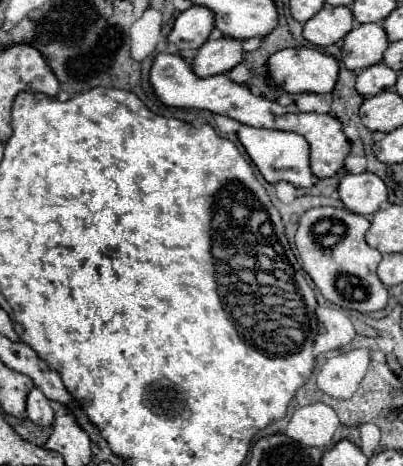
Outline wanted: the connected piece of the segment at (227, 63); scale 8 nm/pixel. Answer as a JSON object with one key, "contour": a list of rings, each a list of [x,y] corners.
{"contour":[[[227,36],[219,40],[207,40],[193,60],[193,70],[201,78],[223,74],[235,68],[243,60],[243,54],[245,52],[241,40]]]}

